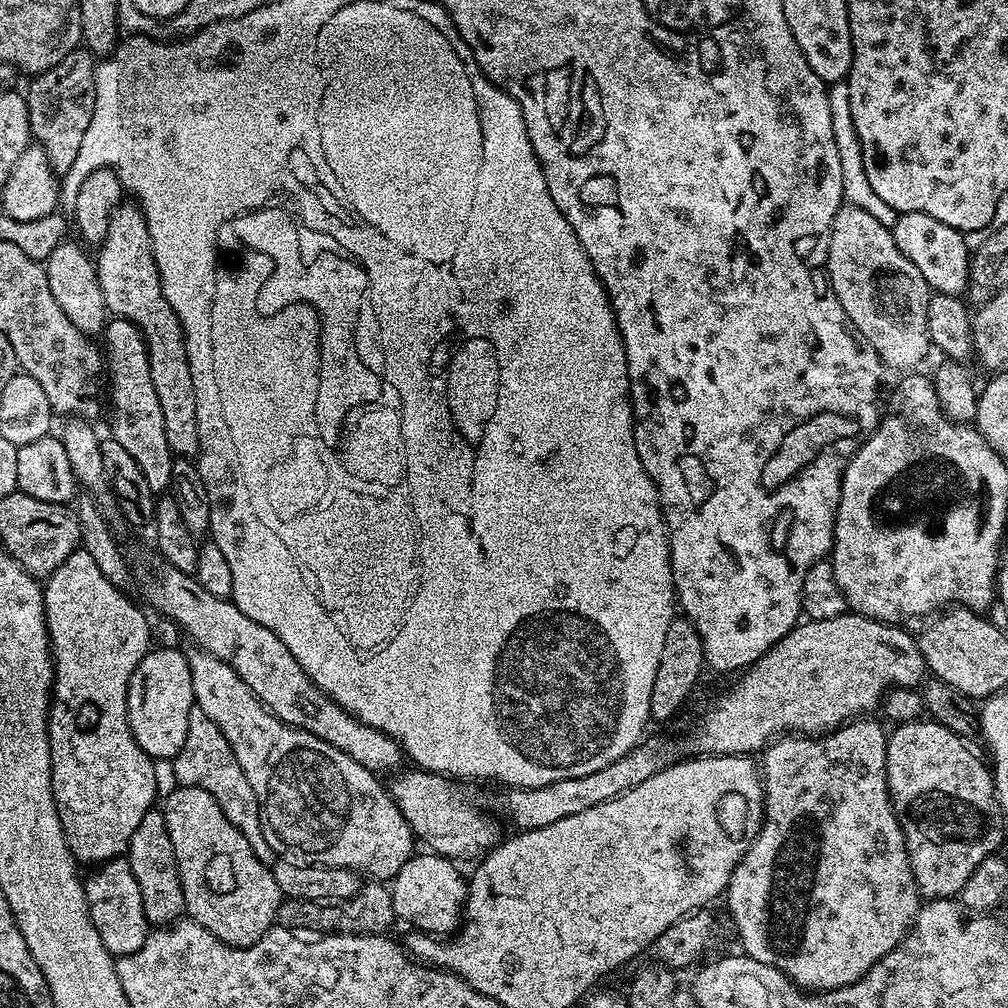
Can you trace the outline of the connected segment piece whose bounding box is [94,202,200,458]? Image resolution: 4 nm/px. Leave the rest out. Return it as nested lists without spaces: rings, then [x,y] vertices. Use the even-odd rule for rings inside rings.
[[[121,203],[112,211],[110,230],[97,252],[100,253],[95,253],[94,263],[98,282],[102,286],[102,298],[106,298],[109,313],[121,320],[134,322],[134,326],[144,333],[150,358],[150,376],[154,378],[154,390],[158,390],[158,402],[162,402],[166,442],[170,442],[173,457],[199,457],[198,406],[184,341],[184,327],[162,294],[162,282],[154,262],[148,227],[135,203]]]

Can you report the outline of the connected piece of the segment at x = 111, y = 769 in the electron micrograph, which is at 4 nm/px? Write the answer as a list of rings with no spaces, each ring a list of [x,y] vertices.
[[[83,550],[72,552],[70,558],[66,558],[66,562],[62,562],[62,566],[58,566],[58,570],[54,570],[54,574],[47,577],[43,589],[44,613],[48,623],[48,642],[52,649],[52,659],[54,661],[54,679],[48,714],[48,741],[50,742],[50,758],[52,759],[52,793],[58,810],[58,818],[62,822],[64,837],[70,846],[73,858],[81,865],[92,864],[91,866],[99,866],[106,860],[114,860],[123,857],[127,853],[130,838],[134,838],[134,830],[138,830],[138,822],[142,822],[142,818],[146,818],[146,814],[153,811],[155,804],[152,803],[156,800],[157,765],[151,756],[144,753],[142,746],[138,746],[128,721],[130,678],[134,674],[138,662],[142,662],[142,658],[150,651],[148,620],[144,617],[143,610],[128,597],[128,594],[114,587],[110,582],[106,582],[106,574],[102,574],[102,570],[98,570],[94,558],[90,558],[90,554]]]

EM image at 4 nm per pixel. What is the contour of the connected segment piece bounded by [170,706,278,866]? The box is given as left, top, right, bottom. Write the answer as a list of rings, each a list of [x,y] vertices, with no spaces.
[[[193,706],[190,710],[190,726],[186,730],[186,742],[176,759],[171,761],[170,768],[176,775],[175,783],[186,788],[201,788],[206,790],[222,806],[222,814],[230,818],[230,822],[246,842],[254,850],[254,854],[262,863],[273,865],[278,857],[276,851],[266,842],[266,834],[260,817],[258,798],[250,782],[246,782],[246,774],[242,774],[242,766],[238,766],[238,758],[234,758],[234,750],[230,750],[230,742],[226,742],[226,734],[214,726],[214,721],[202,711]]]

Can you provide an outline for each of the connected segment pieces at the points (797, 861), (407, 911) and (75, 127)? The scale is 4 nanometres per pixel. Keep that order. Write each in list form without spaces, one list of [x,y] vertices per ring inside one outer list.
[[[857,718],[833,732],[825,732],[818,737],[788,734],[777,738],[763,749],[762,779],[764,781],[764,821],[760,823],[760,833],[754,838],[750,850],[738,862],[734,874],[726,889],[728,912],[732,915],[732,924],[740,935],[743,955],[758,962],[766,962],[787,974],[799,988],[805,990],[827,990],[841,988],[861,980],[882,957],[890,954],[900,945],[922,907],[922,897],[914,882],[910,870],[908,851],[898,818],[892,809],[888,783],[886,782],[886,750],[888,749],[888,732],[876,718]]]
[[[431,850],[412,855],[406,862],[406,866],[402,866],[402,870],[398,870],[398,874],[390,881],[397,921],[405,920],[406,923],[412,924],[408,926],[415,931],[427,932],[437,938],[444,938],[455,933],[464,919],[464,903],[468,900],[468,880],[465,873],[463,876],[456,868],[459,867],[447,856],[438,856]]]
[[[87,47],[75,48],[66,54],[66,58],[62,58],[62,62],[58,62],[58,66],[35,73],[28,92],[23,93],[32,140],[46,150],[46,158],[50,158],[50,166],[57,177],[63,178],[70,166],[74,166],[74,158],[78,158],[78,149],[82,146],[82,137],[90,127],[90,118],[94,118],[96,65],[97,61]]]

